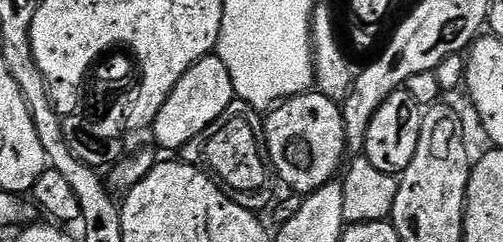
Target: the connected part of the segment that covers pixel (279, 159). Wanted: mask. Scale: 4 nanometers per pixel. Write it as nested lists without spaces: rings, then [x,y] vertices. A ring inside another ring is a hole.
[[[317,91],[301,93],[273,106],[265,117],[270,164],[277,180],[282,180],[287,190],[309,195],[339,176],[346,157],[344,119],[339,102]]]

